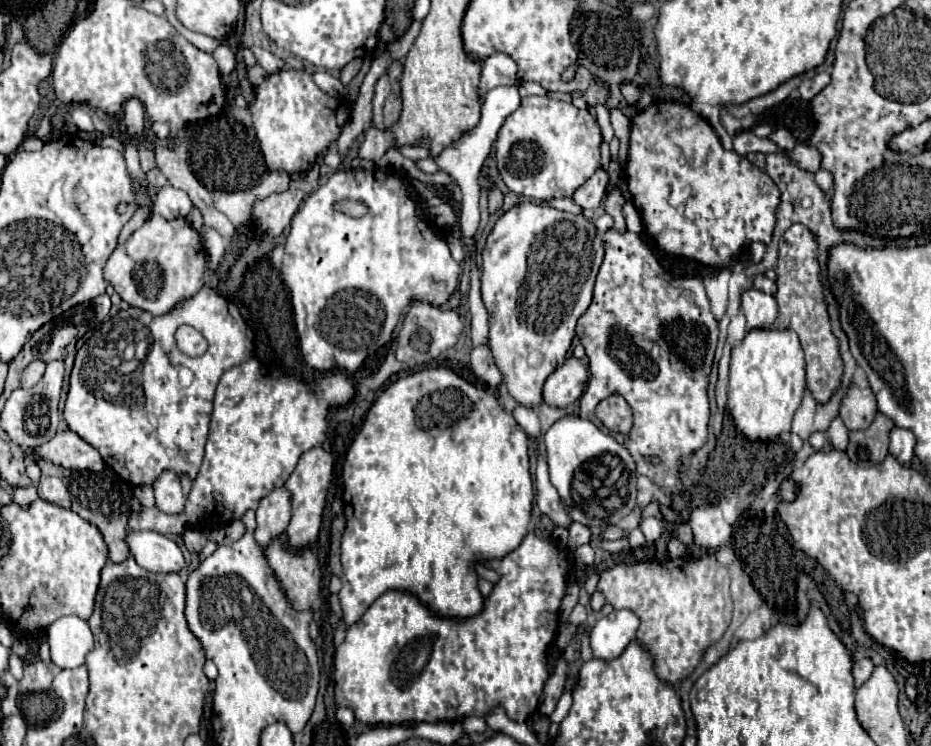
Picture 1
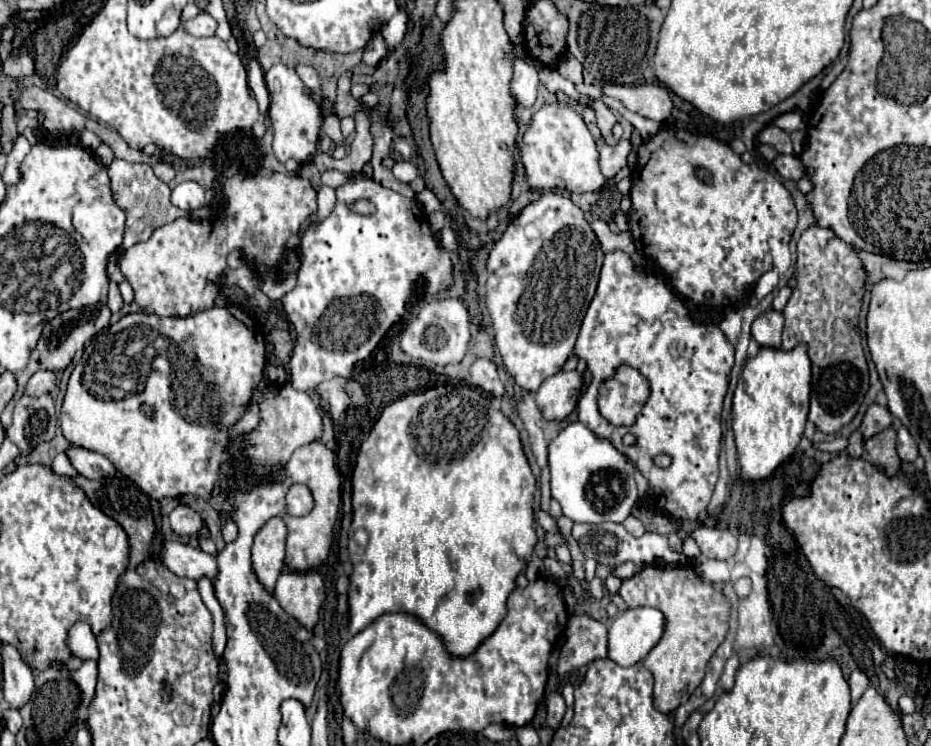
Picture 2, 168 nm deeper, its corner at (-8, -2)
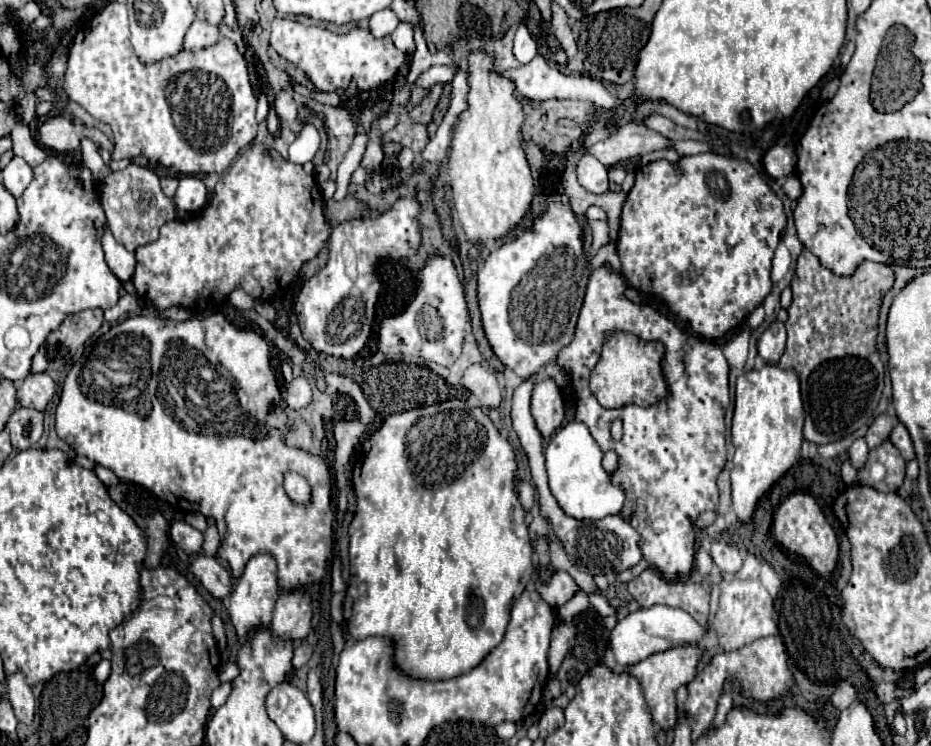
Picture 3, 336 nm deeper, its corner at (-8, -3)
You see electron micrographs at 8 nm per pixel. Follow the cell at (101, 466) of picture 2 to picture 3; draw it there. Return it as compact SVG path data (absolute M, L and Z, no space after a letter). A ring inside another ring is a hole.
M96 466L96 476L110 488L110 486L114 486L114 484L118 484L118 478L116 478L116 474L112 472L112 470L108 470L108 468L102 468L102 466Z

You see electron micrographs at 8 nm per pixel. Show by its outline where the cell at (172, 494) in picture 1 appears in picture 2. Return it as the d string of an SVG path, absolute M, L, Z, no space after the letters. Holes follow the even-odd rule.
M178 505L170 513L170 527L178 535L198 535L202 527L202 517L188 505Z

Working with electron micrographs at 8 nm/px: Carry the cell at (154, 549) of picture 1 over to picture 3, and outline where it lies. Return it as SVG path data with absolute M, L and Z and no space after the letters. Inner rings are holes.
M198 554L196 560L192 562L190 570L214 598L224 600L232 594L234 578L216 558L208 558L206 554Z

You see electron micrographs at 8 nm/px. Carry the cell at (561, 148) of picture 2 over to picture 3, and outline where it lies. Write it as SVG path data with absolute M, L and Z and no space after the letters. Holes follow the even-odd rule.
M586 154L580 158L577 168L577 180L592 194L604 194L608 190L608 168L598 162L594 156Z

